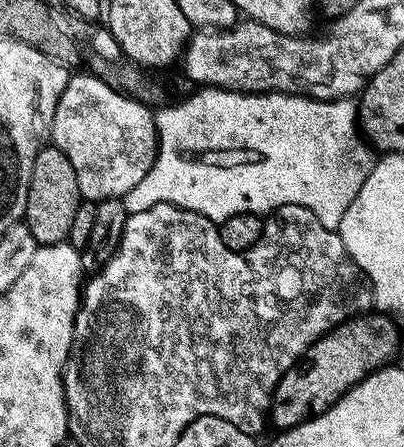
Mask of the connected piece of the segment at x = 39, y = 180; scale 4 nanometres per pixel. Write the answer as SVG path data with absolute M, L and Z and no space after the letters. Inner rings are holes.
M52 144L42 146L35 156L35 168L31 172L27 208L23 219L27 228L31 228L31 236L35 236L38 246L50 246L68 239L71 222L82 201L79 180L75 180L75 168L71 168L71 160L63 156L58 146Z

